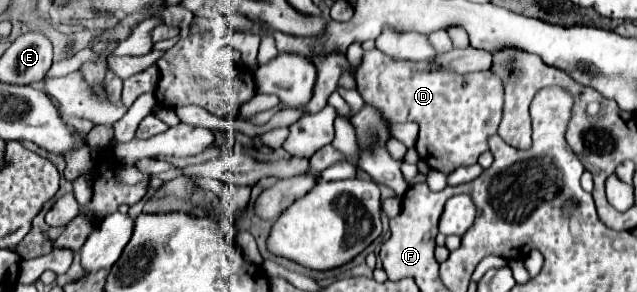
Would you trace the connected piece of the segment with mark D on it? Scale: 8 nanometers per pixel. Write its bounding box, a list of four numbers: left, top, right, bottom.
[355,48,503,174]

